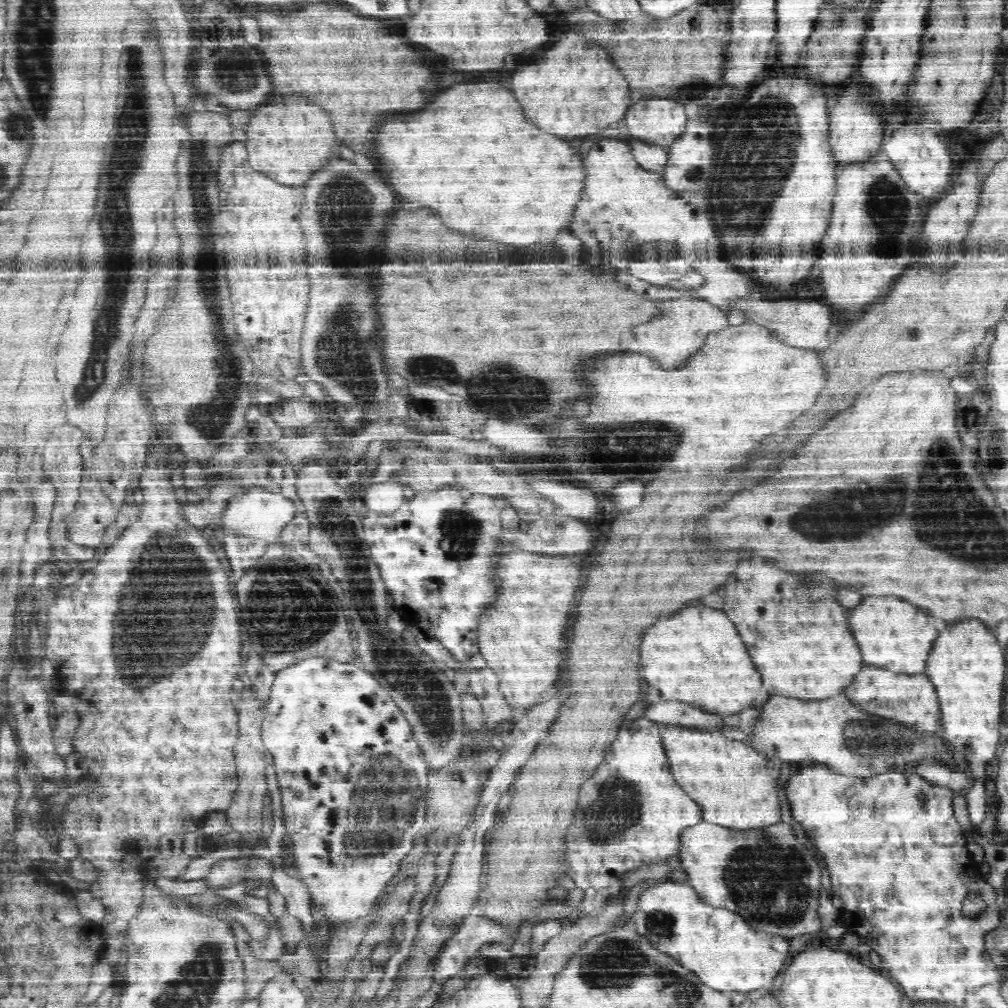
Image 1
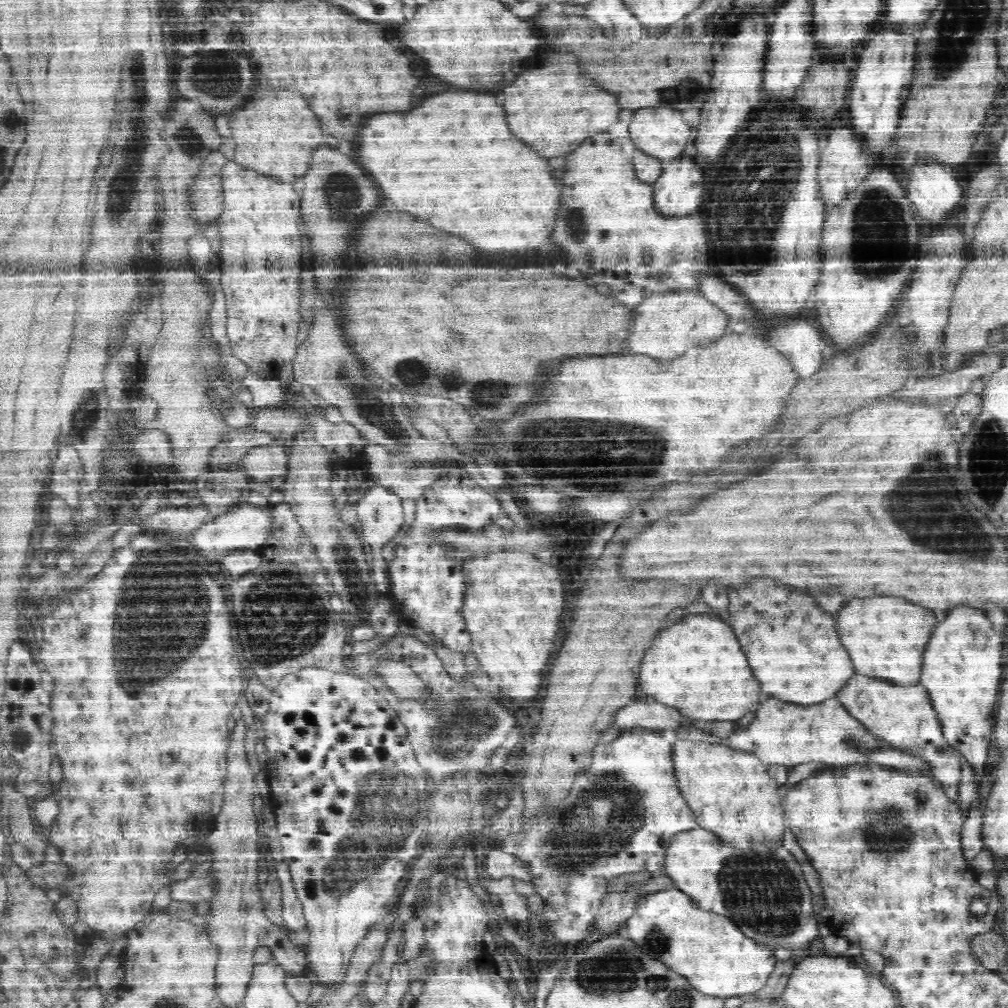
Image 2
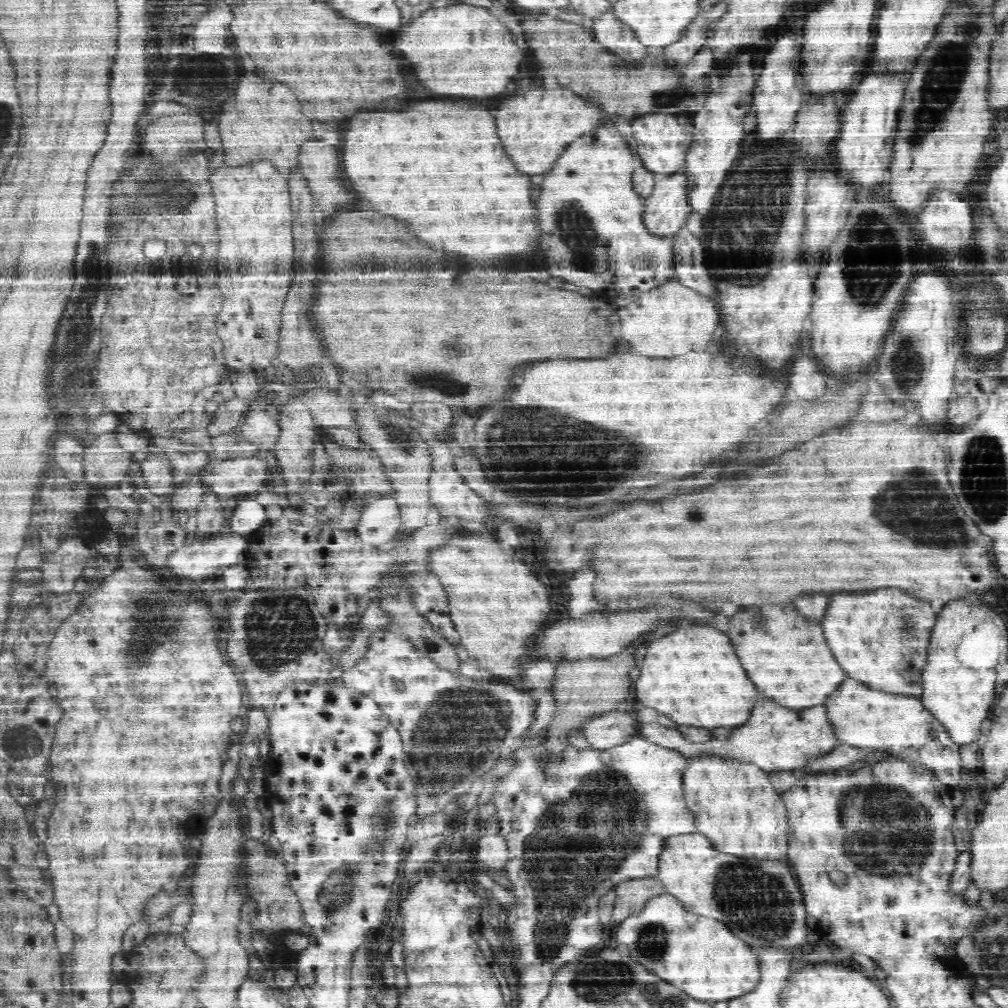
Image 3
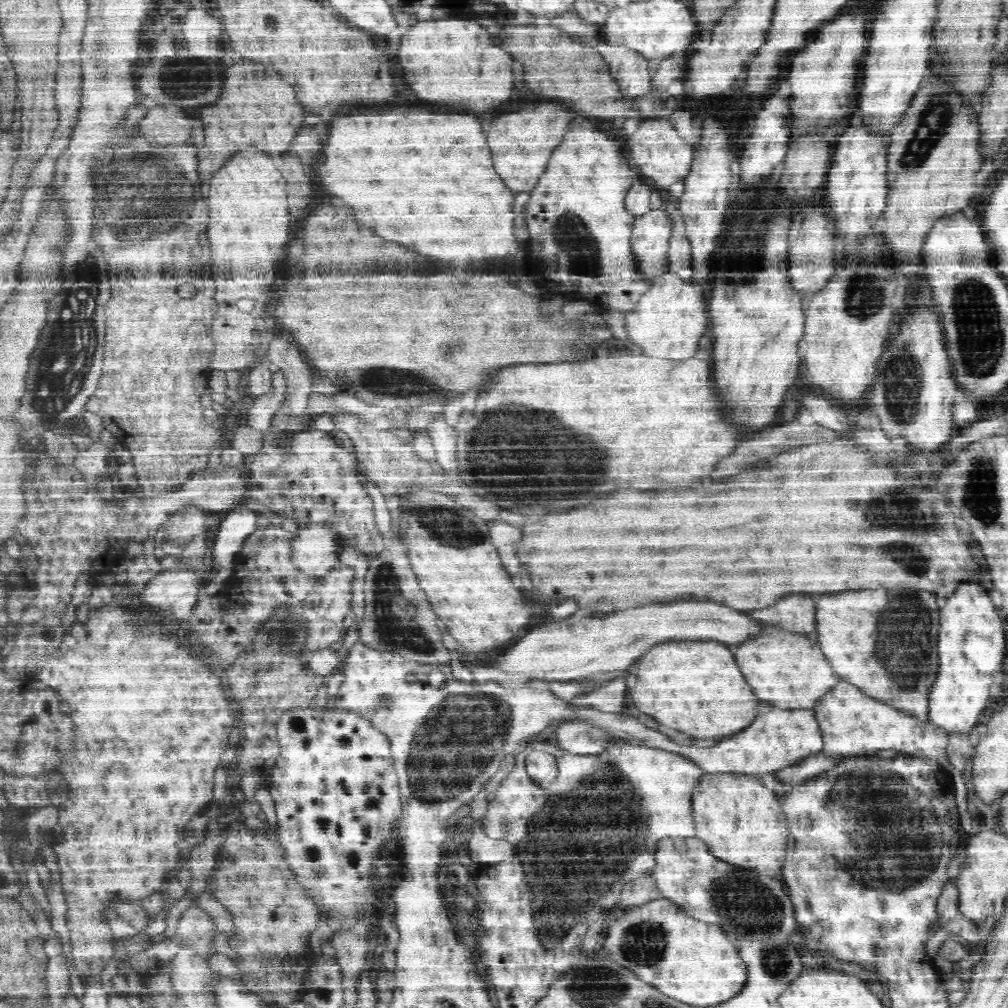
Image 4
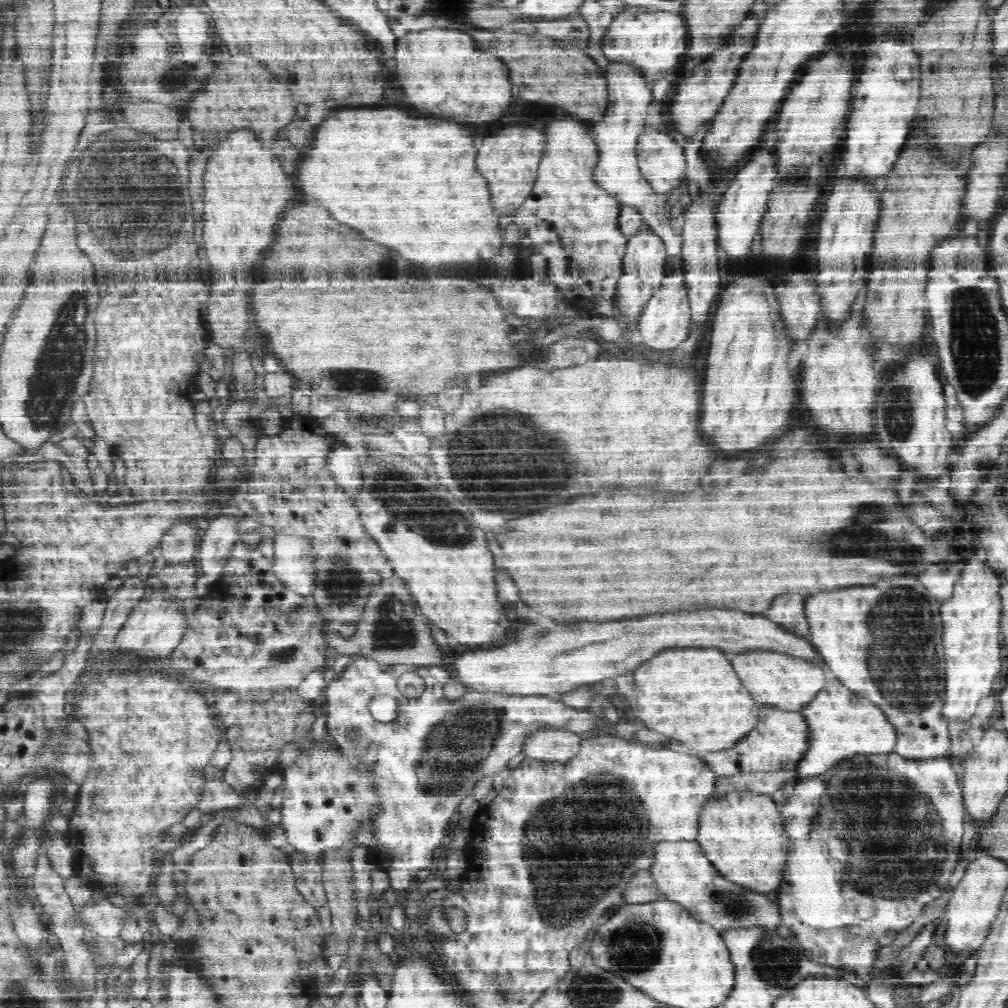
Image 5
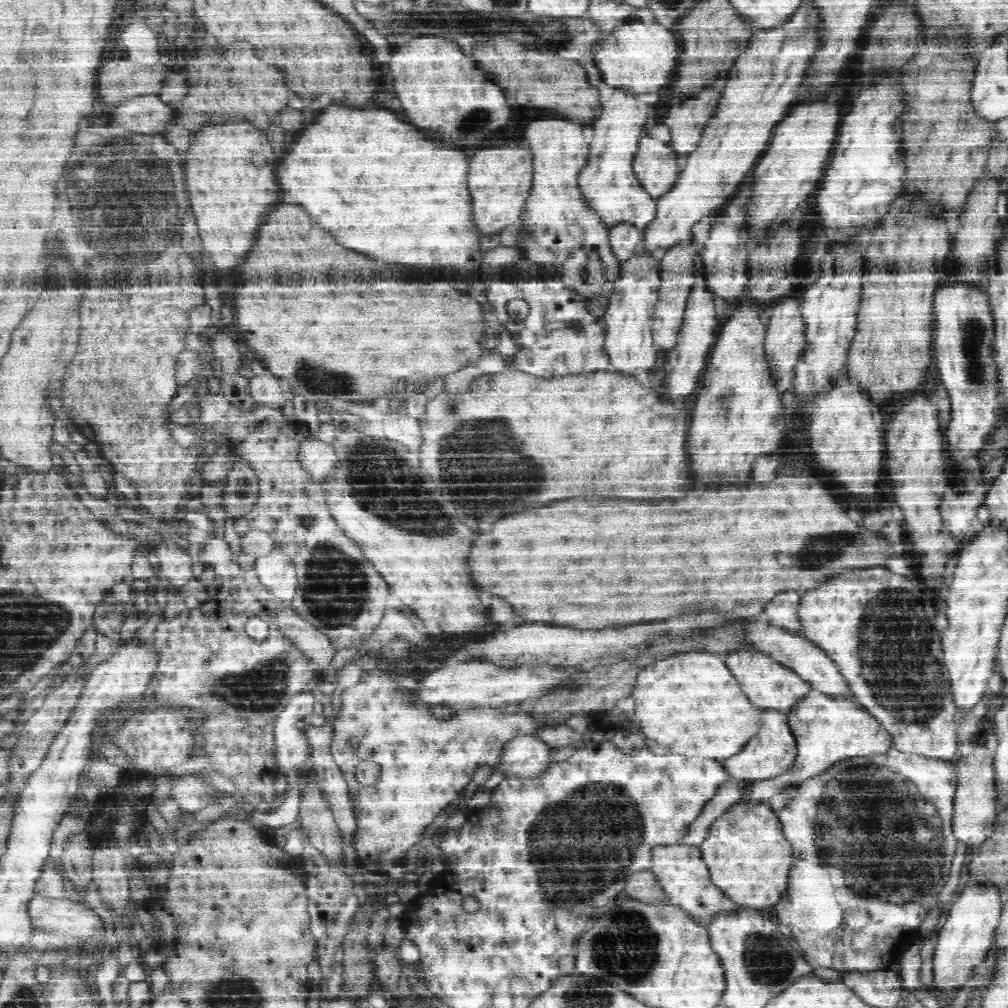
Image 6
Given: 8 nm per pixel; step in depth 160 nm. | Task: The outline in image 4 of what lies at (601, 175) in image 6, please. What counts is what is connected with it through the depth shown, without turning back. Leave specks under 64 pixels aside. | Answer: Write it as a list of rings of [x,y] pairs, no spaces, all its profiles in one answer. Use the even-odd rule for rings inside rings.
[[[602,40],[602,44],[598,44],[596,48],[612,68],[612,76],[620,80],[619,83],[628,93],[637,94],[650,88],[652,84],[648,76],[649,59],[641,52],[622,44],[606,42],[606,40]],[[674,212],[675,226],[671,239],[669,240],[669,257],[671,260],[671,272],[678,275],[688,285],[698,285],[693,269],[692,245],[685,231],[685,223],[681,212]]]

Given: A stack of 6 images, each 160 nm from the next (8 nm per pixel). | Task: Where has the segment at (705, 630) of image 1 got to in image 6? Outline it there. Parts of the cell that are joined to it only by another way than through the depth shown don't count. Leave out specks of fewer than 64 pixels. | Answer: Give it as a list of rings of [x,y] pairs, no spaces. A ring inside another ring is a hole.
[[[680,652],[668,658],[652,661],[637,672],[638,680],[632,688],[627,706],[634,710],[638,726],[647,738],[658,740],[670,753],[684,756],[702,756],[715,761],[734,756],[760,728],[762,710],[754,710],[752,702],[740,690],[736,678],[714,652]]]

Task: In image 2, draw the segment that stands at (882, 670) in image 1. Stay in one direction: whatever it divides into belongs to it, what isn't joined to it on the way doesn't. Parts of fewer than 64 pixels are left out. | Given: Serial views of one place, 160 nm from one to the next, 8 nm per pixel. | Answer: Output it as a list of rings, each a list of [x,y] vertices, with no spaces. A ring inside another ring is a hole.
[[[856,673],[846,684],[846,688],[836,694],[836,698],[850,710],[852,716],[870,726],[876,736],[890,742],[892,748],[904,750],[928,762],[932,766],[934,779],[941,783],[946,796],[952,803],[959,804],[962,760],[944,738],[939,716],[931,701],[931,693],[919,680],[916,684],[898,684],[880,676],[862,676]]]

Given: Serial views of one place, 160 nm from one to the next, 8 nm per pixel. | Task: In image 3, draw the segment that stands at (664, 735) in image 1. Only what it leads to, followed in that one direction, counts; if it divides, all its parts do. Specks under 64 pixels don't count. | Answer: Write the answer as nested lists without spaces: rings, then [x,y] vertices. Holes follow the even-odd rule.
[[[693,753],[680,776],[684,800],[694,814],[696,831],[702,832],[720,852],[766,859],[780,856],[780,844],[786,844],[788,832],[787,810],[781,794],[770,781],[770,773],[735,757]]]

